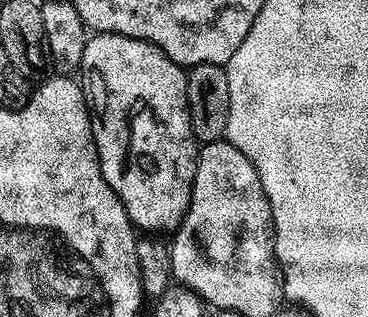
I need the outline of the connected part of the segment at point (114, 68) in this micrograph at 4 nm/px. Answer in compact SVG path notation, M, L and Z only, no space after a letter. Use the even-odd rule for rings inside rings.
M94 33L82 52L81 73L80 84L90 106L90 126L103 179L112 191L116 191L120 203L124 203L124 211L139 230L176 230L189 207L200 146L194 140L190 126L186 98L187 70L147 41L119 33Z

